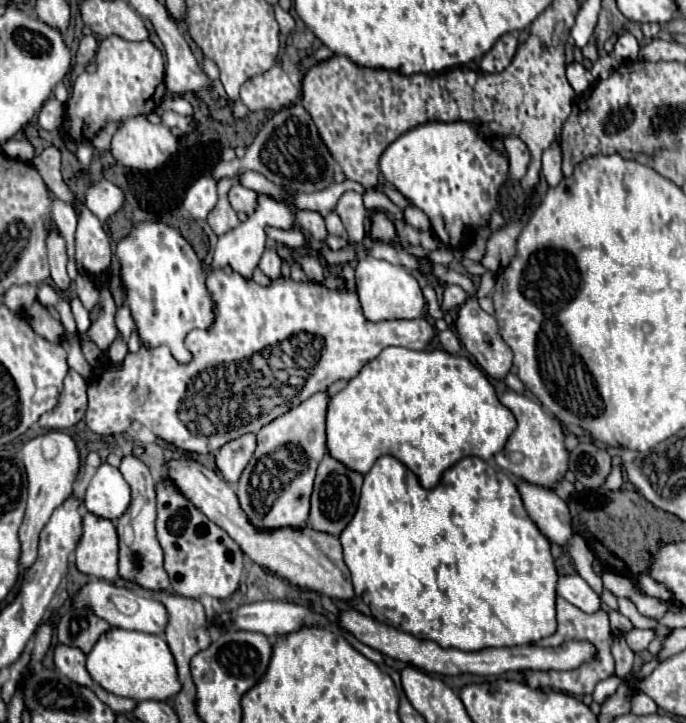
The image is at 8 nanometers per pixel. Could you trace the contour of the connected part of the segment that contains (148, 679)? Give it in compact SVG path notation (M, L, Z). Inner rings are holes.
M110 629L98 639L98 645L86 657L86 669L92 679L102 685L106 691L130 697L134 701L168 701L174 699L180 691L180 681L176 673L174 657L160 635L126 631L126 629Z

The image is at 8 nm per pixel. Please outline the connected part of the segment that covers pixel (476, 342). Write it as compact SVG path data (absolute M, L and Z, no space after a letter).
M470 297L458 313L458 321L456 321L456 331L458 337L462 341L462 345L468 349L468 353L478 361L478 365L482 367L482 371L486 375L490 375L492 379L506 379L510 367L512 367L512 353L510 347L502 341L502 337L498 337L498 325L496 319L492 315L488 315L486 311L480 309L478 301L474 297Z

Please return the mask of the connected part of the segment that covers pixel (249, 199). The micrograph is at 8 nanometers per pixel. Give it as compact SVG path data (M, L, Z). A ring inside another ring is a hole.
M234 185L228 193L228 201L234 211L244 211L246 215L250 215L256 205L256 191L246 189L242 185Z

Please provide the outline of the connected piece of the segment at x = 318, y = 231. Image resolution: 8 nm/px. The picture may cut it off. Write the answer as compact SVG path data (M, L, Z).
M292 207L292 211L296 213L298 225L300 225L304 231L308 231L316 243L323 244L324 239L326 239L326 227L324 227L322 215L312 213L312 211L296 211L294 207Z

